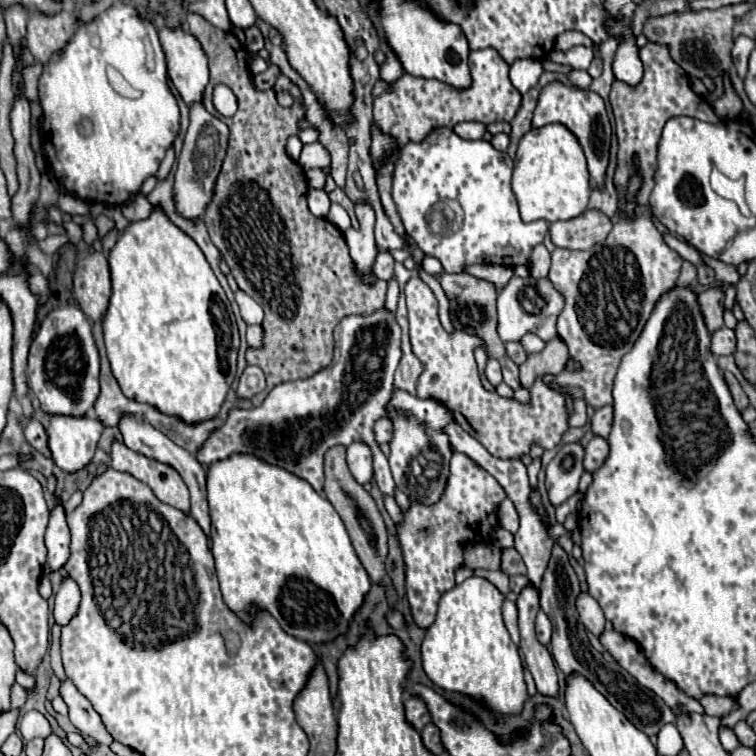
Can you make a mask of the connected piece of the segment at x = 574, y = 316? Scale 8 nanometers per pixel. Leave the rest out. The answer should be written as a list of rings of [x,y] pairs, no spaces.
[[[637,205],[629,215],[621,213],[609,237],[589,251],[555,249],[551,253],[549,281],[565,299],[565,307],[557,317],[557,335],[567,343],[569,359],[579,363],[581,369],[565,369],[549,377],[549,381],[581,387],[587,405],[595,409],[609,405],[621,357],[639,339],[661,295],[675,287],[679,269],[681,257],[663,241],[649,205]]]

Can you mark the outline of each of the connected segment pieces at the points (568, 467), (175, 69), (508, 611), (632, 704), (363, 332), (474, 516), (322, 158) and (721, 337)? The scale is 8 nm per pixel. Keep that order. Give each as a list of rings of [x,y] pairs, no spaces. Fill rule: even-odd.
[[[567,443],[559,449],[553,461],[547,465],[545,487],[551,505],[559,507],[571,495],[575,495],[579,477],[583,473],[583,447],[579,443]]]
[[[167,29],[159,33],[167,59],[169,79],[187,105],[199,103],[209,81],[207,59],[199,41],[185,29]]]
[[[509,599],[503,601],[503,619],[509,629],[509,635],[515,645],[519,645],[519,629],[517,629],[517,605]]]
[[[555,543],[551,561],[545,571],[543,585],[541,585],[541,609],[549,615],[549,619],[553,623],[551,653],[553,653],[555,663],[563,671],[563,675],[565,677],[585,675],[585,679],[589,679],[589,683],[593,683],[593,687],[597,687],[597,691],[601,691],[601,695],[605,695],[605,699],[609,699],[609,703],[613,703],[613,707],[617,707],[617,711],[621,711],[639,731],[643,731],[649,737],[657,735],[661,731],[661,727],[667,723],[675,725],[677,715],[673,713],[673,709],[669,709],[663,703],[663,699],[659,699],[647,687],[641,687],[641,683],[637,683],[637,679],[633,679],[623,667],[619,667],[617,663],[605,661],[603,655],[591,647],[587,629],[579,621],[577,611],[575,611],[575,597],[579,595],[579,591],[581,591],[579,577],[577,577],[575,569],[571,567],[567,553]]]
[[[381,307],[373,315],[349,315],[335,327],[335,363],[317,371],[309,379],[287,381],[277,385],[261,407],[253,407],[251,411],[245,409],[231,409],[227,423],[215,431],[205,445],[197,453],[199,463],[215,463],[227,459],[229,455],[249,453],[265,463],[283,467],[285,471],[305,479],[317,493],[323,491],[323,457],[325,451],[333,445],[349,445],[351,441],[367,443],[375,453],[375,481],[385,495],[393,495],[395,483],[389,471],[389,461],[373,437],[373,423],[379,417],[385,417],[385,405],[391,397],[391,385],[395,369],[401,361],[401,327],[393,311]]]
[[[455,453],[451,457],[451,473],[445,485],[445,491],[441,499],[433,505],[417,503],[413,499],[411,507],[403,513],[403,521],[397,525],[397,539],[399,547],[403,551],[403,561],[405,561],[405,595],[411,607],[411,615],[417,627],[429,629],[433,625],[433,619],[437,615],[437,603],[441,595],[449,589],[455,587],[455,571],[463,567],[463,549],[467,543],[491,543],[493,541],[493,531],[499,525],[497,511],[499,503],[505,499],[503,487],[491,477],[483,467],[479,467],[471,457],[465,453]]]
[[[317,141],[317,143],[311,143],[311,145],[305,145],[305,147],[303,147],[301,157],[299,157],[299,163],[301,163],[301,167],[303,167],[305,171],[315,169],[315,167],[323,169],[323,167],[331,165],[331,155],[329,155],[329,151]]]
[[[721,327],[711,335],[711,353],[713,355],[735,355],[737,337],[735,331],[729,327]]]

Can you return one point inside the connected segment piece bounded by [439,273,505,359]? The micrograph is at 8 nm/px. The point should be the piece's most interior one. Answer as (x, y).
(473, 309)

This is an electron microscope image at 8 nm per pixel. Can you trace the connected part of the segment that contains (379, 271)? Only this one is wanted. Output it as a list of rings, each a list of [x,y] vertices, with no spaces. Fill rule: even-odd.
[[[379,253],[373,261],[373,275],[377,275],[377,279],[389,281],[393,277],[393,257],[389,253]]]

